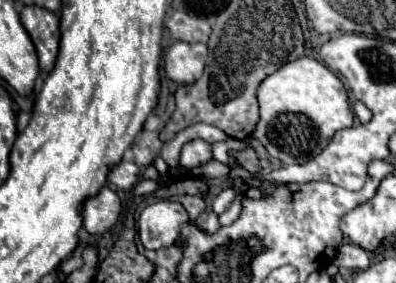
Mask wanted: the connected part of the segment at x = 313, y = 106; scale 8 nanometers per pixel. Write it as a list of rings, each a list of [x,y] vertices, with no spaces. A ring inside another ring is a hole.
[[[301,57],[283,65],[277,73],[269,75],[257,91],[261,119],[253,131],[253,137],[265,145],[271,157],[283,165],[303,165],[317,157],[335,131],[351,127],[355,115],[349,105],[347,89],[337,75],[333,75],[323,63]]]

